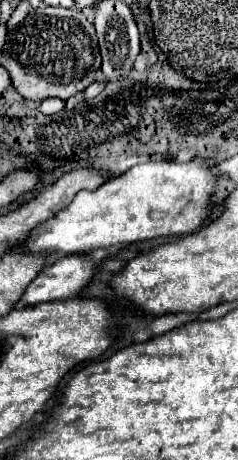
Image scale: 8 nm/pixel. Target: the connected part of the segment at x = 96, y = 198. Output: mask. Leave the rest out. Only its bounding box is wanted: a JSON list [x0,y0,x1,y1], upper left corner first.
[27,160,215,256]

